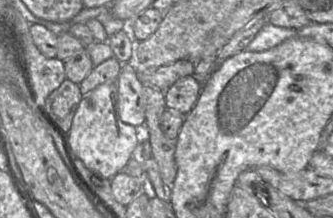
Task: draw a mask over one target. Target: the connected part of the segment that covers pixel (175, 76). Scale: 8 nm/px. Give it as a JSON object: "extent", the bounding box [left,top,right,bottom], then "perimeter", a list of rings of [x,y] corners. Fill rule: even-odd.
{"extent":[136,60,195,91],"perimeter":[[[178,60],[172,64],[158,67],[154,70],[136,72],[143,86],[155,86],[166,91],[182,77],[194,75],[195,64],[189,60]]]}

